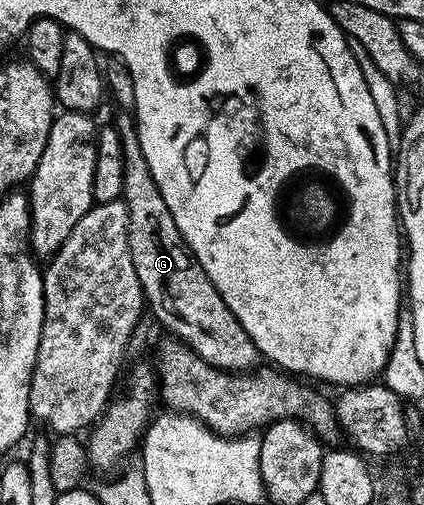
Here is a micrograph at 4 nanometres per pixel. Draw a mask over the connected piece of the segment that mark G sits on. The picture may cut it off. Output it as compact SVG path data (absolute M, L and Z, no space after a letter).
M119 114L113 121L113 127L121 138L123 165L125 166L125 186L122 199L129 210L129 254L133 258L133 270L137 270L137 278L143 287L143 298L146 307L168 328L170 335L182 344L192 348L205 362L222 372L249 372L260 363L261 357L257 346L245 334L241 322L225 306L225 298L217 294L217 286L209 282L209 274L196 262L190 248L183 242L183 235L177 230L177 222L173 222L173 214L169 214L169 206L165 206L165 198L161 198L161 190L157 190L157 182L153 182L153 170L149 170L149 162L145 162L145 154L141 150L139 130L134 115Z

